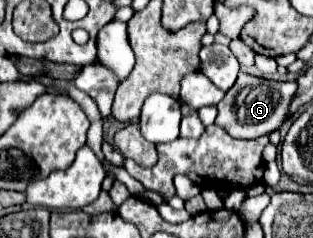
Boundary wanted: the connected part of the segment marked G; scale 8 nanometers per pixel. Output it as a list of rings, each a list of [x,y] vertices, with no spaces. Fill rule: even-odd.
[[[240,72],[236,84],[216,104],[216,124],[224,128],[232,138],[258,138],[272,130],[278,130],[286,120],[290,98],[296,92],[296,82],[272,82]]]

